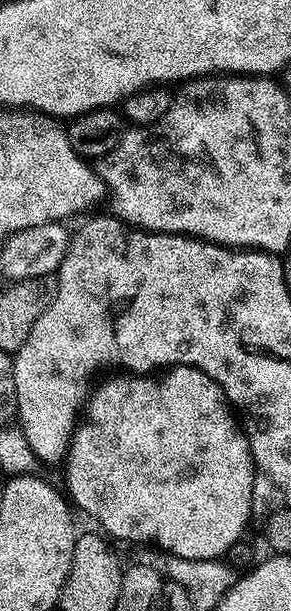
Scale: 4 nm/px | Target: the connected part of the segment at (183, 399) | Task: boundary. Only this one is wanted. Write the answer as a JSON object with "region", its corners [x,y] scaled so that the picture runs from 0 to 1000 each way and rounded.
{"region":[[[601,597],[595,601],[574,602],[546,617],[529,617],[533,614],[405,614],[419,617],[392,617],[381,624],[364,624],[337,638],[323,643],[323,651],[306,651],[302,668],[289,676],[289,687],[258,700],[254,712],[241,725],[241,738],[223,759],[227,766],[227,800],[223,805],[234,809],[237,818],[271,827],[316,851],[337,853],[333,864],[347,867],[354,874],[375,876],[395,887],[405,885],[505,885],[515,892],[546,892],[570,905],[588,905],[591,910],[612,912],[615,920],[632,918],[746,918],[753,915],[773,913],[777,903],[814,889],[832,879],[832,871],[845,866],[845,858],[859,853],[859,838],[873,833],[873,787],[880,794],[880,769],[873,766],[873,746],[859,736],[859,727],[845,717],[842,707],[825,694],[821,684],[811,681],[808,671],[797,668],[787,656],[777,655],[763,632],[742,628],[732,620],[715,614],[701,614],[701,607],[684,604],[663,604],[656,597]]]}

